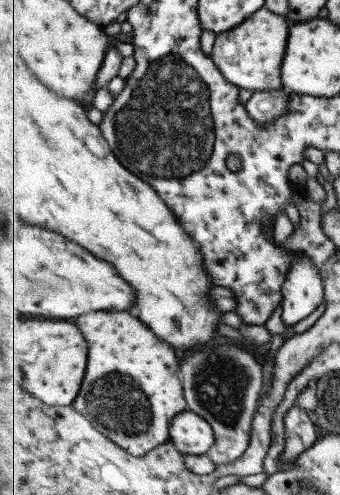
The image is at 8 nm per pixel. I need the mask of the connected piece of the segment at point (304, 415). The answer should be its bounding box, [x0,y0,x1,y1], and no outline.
[279,405,317,464]

